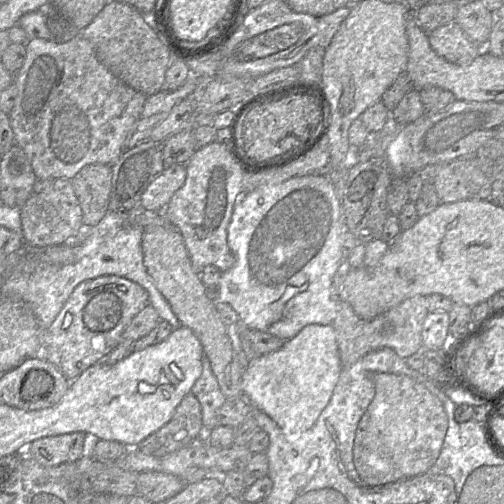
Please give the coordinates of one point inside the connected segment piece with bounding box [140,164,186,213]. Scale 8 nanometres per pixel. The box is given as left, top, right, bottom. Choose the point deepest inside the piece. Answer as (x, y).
(156, 197)

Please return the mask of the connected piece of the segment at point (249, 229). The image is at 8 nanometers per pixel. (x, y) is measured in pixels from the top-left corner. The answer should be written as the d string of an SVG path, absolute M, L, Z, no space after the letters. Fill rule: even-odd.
M327 176L292 177L275 185L262 185L250 192L244 192L234 206L227 230L227 243L235 257L235 263L229 270L221 273L216 287L216 298L228 304L237 313L245 327L274 335L284 341L296 336L307 325L332 325L338 312L338 300L334 297L333 279L336 271L342 267L342 245L347 231L340 198L333 182Z

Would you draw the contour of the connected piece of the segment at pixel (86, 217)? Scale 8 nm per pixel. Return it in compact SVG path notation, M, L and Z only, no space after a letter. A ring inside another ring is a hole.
M88 164L71 179L75 195L80 203L84 227L96 226L109 210L112 168L108 164Z

